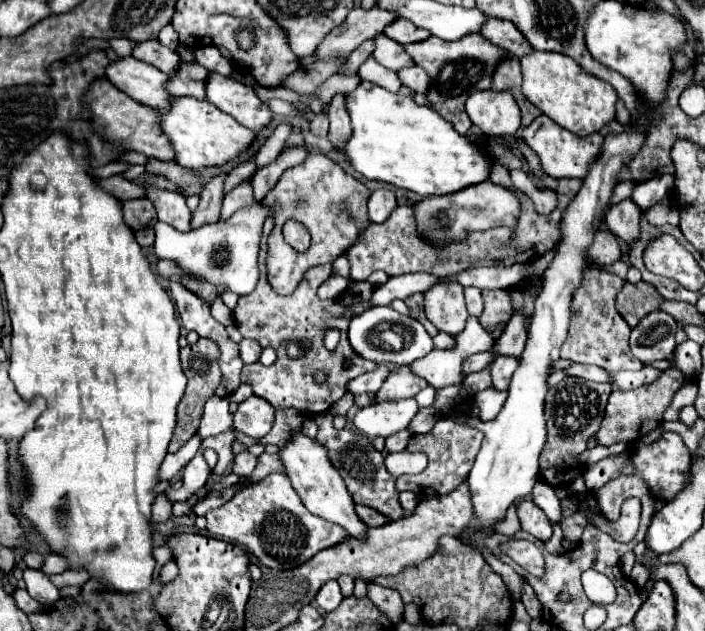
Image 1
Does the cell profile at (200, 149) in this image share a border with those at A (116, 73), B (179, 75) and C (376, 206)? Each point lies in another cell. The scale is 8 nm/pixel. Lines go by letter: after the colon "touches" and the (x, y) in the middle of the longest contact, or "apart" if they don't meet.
A: touches (168, 103)
B: touches (188, 95)
C: apart

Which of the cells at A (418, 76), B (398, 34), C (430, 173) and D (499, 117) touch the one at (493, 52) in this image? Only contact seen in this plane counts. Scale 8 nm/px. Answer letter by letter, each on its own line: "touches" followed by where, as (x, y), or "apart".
A: touches (426, 73)
B: touches (418, 40)
C: touches (446, 121)
D: touches (467, 99)

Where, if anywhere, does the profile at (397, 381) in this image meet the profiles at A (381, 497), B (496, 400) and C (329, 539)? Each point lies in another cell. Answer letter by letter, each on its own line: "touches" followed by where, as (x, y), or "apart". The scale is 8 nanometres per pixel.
A: apart
B: apart
C: apart

